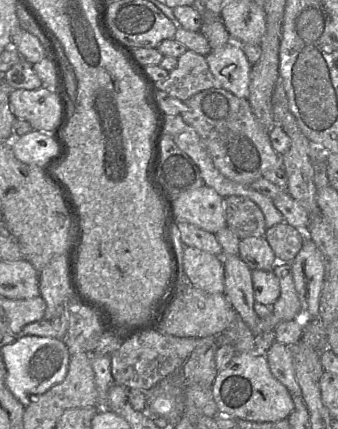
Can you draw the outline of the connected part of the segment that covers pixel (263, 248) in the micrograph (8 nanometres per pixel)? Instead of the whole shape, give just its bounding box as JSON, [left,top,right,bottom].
[239,236,278,270]

